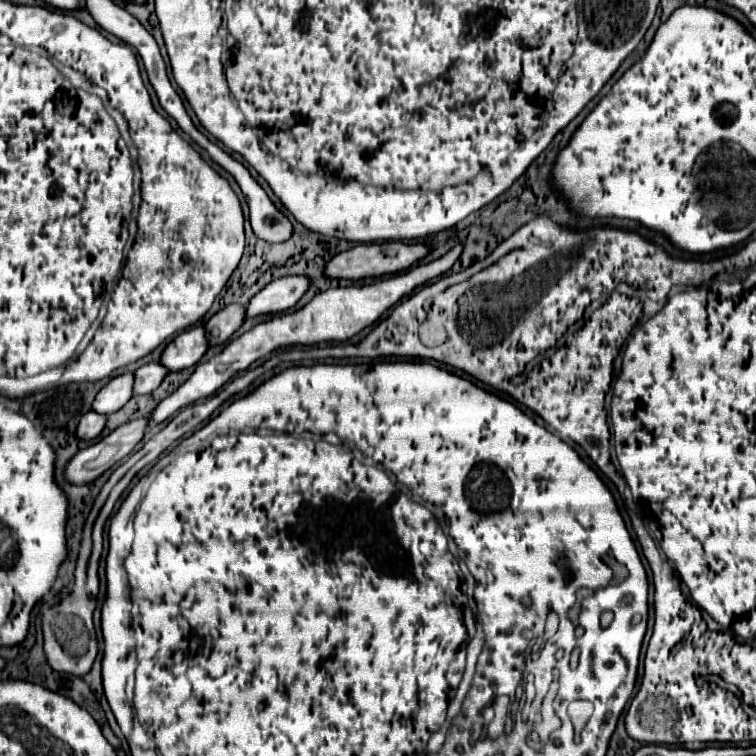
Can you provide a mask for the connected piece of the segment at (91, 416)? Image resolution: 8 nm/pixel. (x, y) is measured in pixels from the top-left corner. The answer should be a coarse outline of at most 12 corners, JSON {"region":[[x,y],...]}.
{"region":[[96,411],[86,413],[76,431],[78,439],[94,439],[108,421]]}

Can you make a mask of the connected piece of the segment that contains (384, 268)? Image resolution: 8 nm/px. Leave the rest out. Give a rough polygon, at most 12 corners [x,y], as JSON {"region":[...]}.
{"region":[[426,243],[356,245],[326,265],[350,281],[406,271]]}

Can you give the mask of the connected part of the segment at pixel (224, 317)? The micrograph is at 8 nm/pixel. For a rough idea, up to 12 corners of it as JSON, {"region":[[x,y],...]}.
{"region":[[246,307],[220,309],[204,325],[210,345],[224,343],[240,329]]}

